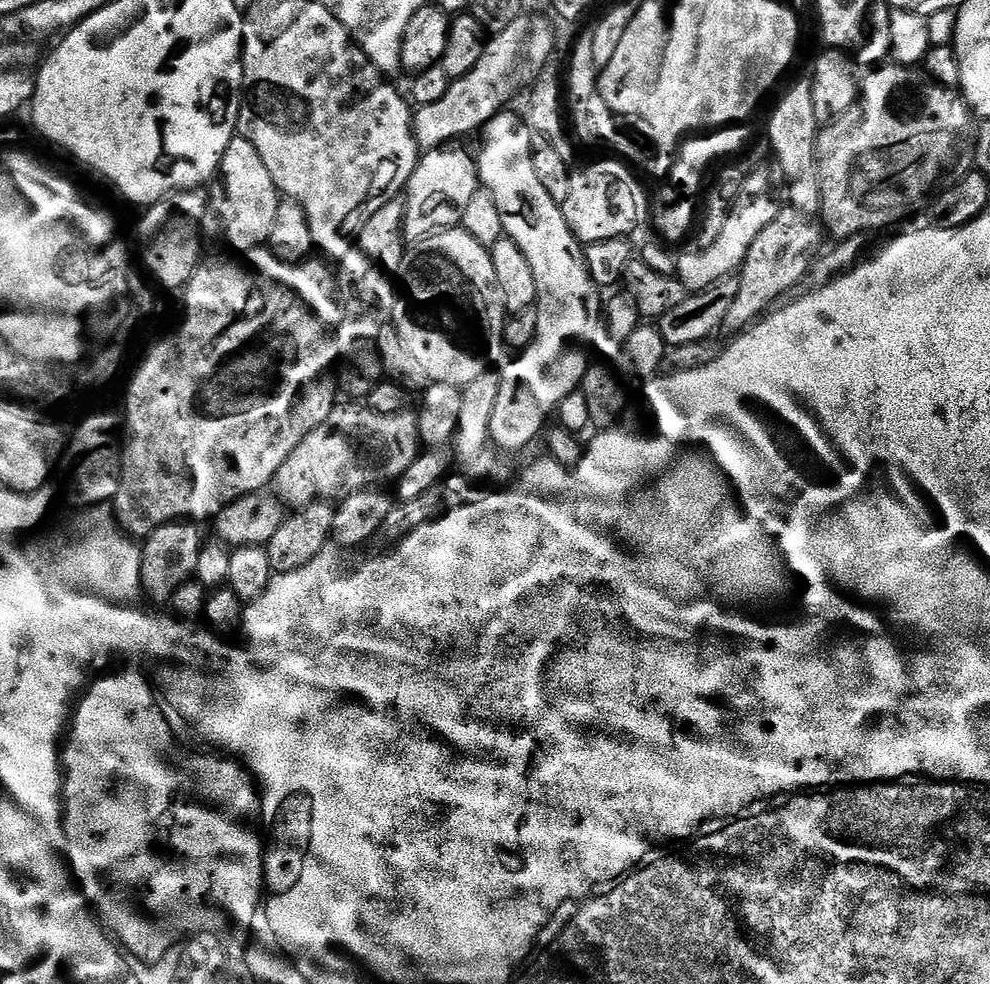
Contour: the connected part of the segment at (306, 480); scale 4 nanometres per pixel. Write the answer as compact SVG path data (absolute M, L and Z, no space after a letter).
M341 403L339 406L333 407L326 422L322 422L322 426L318 426L310 434L306 434L306 438L302 438L302 442L298 442L298 446L294 446L294 454L290 454L290 458L286 458L286 462L282 462L278 474L272 479L271 491L276 499L289 509L295 510L307 504L313 504L315 500L336 502L361 488L375 489L377 486L386 485L384 483L387 480L395 482L400 479L406 466L410 466L410 462L414 462L416 457L421 454L422 445L415 411L374 414L374 410L370 410L366 406L360 405L359 408L356 405L359 403L348 403L352 404L342 405L343 403Z

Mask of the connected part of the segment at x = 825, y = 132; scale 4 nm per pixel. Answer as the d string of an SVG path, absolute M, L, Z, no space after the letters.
M888 62L869 72L872 73L868 77L863 77L856 104L850 106L846 114L825 123L816 138L816 176L820 179L822 224L827 235L836 236L832 238L837 241L872 234L875 228L906 219L911 212L920 207L921 211L931 201L949 179L951 168L953 181L961 180L974 168L974 113L957 89L937 84L916 66Z

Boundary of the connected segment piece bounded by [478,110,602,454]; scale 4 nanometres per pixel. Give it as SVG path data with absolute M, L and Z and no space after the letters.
M503 110L496 114L490 123L482 129L484 141L478 151L478 167L481 185L492 195L498 205L498 214L502 214L502 226L505 237L513 240L526 254L526 262L530 262L530 270L534 270L536 283L535 309L538 314L538 330L534 334L534 342L509 362L500 372L498 386L498 402L494 406L494 418L490 418L490 440L497 449L509 454L520 454L527 444L536 440L536 435L545 431L549 423L548 415L559 409L562 398L566 394L577 391L583 385L584 375L590 366L590 359L584 353L584 344L591 341L592 331L598 322L598 314L602 303L601 289L596 287L590 278L590 270L586 266L584 248L576 235L566 226L566 218L561 205L554 202L546 194L546 186L538 182L538 170L534 170L532 157L531 127L523 119L520 120L511 110Z

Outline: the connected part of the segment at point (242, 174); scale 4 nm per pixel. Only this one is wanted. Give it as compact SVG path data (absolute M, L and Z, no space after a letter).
M239 134L230 146L226 146L226 154L220 163L219 180L220 185L216 193L211 193L210 207L204 214L203 235L221 236L236 254L263 245L274 226L274 214L278 214L282 197L274 186L274 178L270 178L270 170L266 170L262 158L258 158L258 150L254 150L252 143Z

